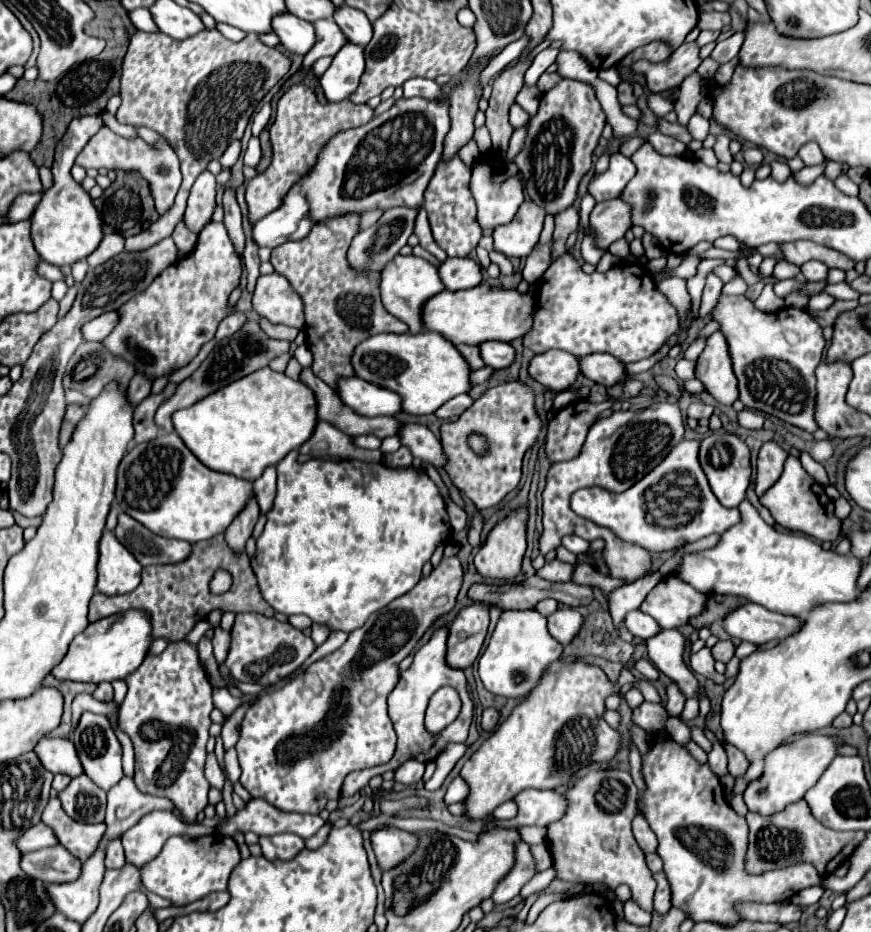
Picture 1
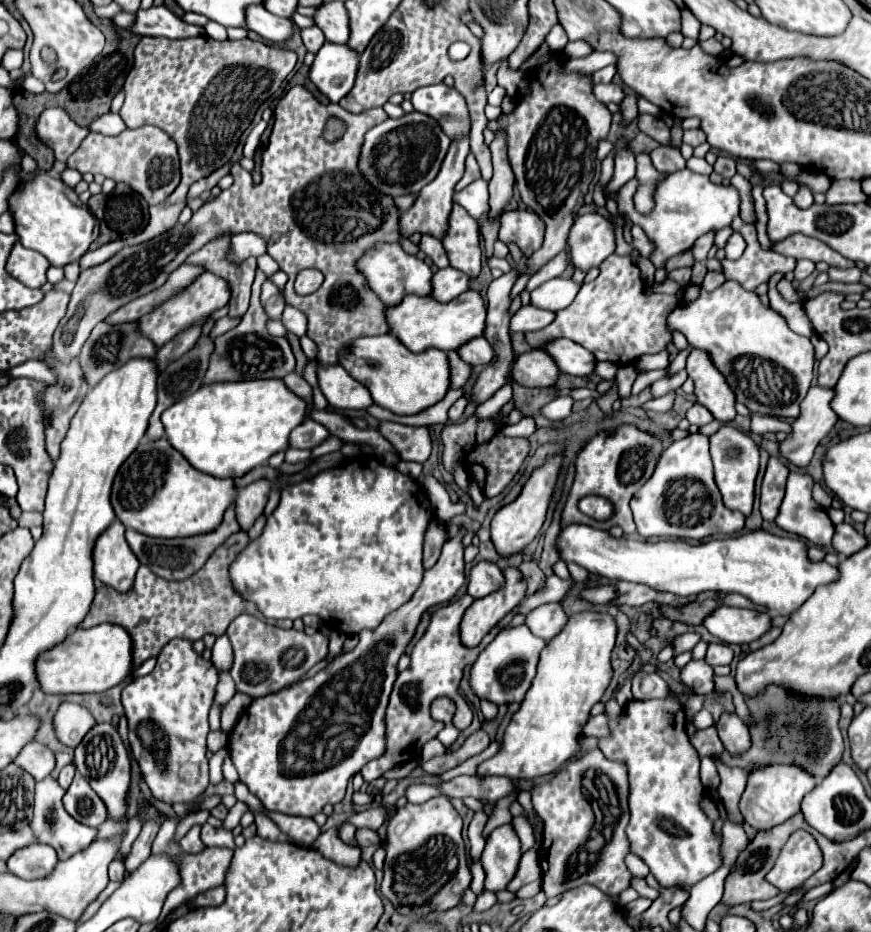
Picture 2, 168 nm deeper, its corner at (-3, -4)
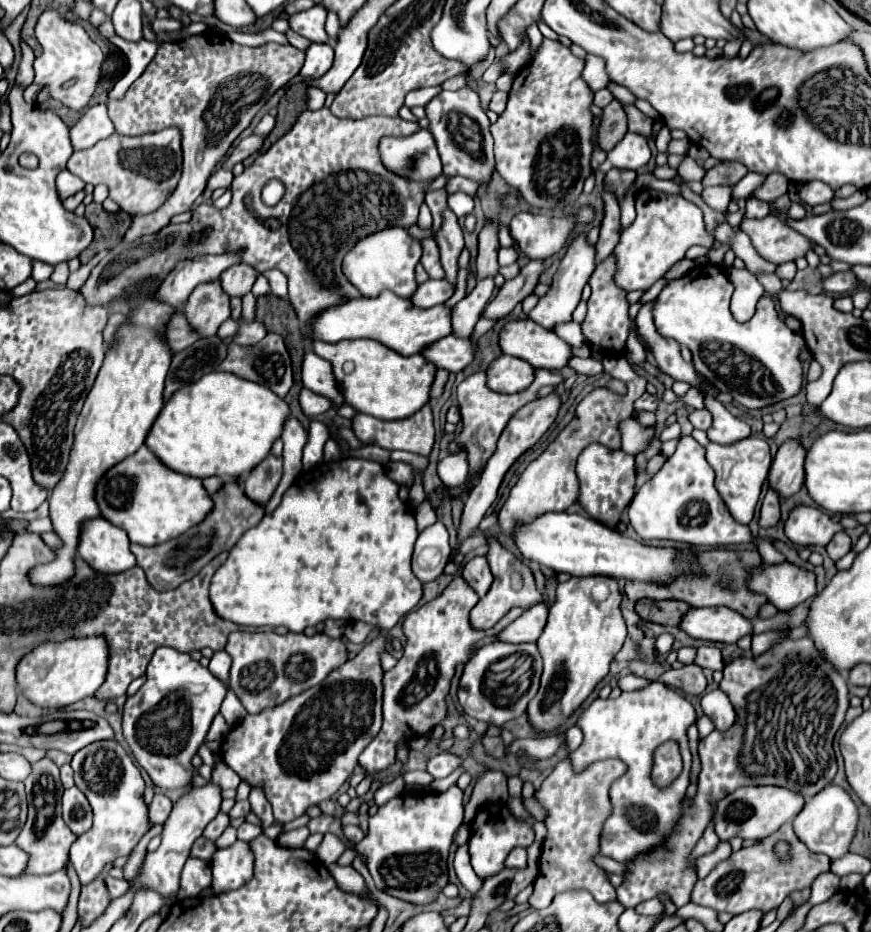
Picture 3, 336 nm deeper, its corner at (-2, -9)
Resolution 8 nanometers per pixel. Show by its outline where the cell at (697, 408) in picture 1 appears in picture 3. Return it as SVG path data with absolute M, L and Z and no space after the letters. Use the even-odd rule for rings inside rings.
M707 409L693 411L693 413L689 415L689 419L691 419L691 423L693 423L695 429L703 429L703 431L707 431L707 429L711 427L711 421L713 421L713 417L711 417L711 413L709 413Z

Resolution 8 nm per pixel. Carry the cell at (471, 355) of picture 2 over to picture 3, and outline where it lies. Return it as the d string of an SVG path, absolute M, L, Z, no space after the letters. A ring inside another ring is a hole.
M449 335L443 337L441 341L435 341L433 345L427 345L421 351L421 355L437 369L447 369L451 373L457 373L473 361L475 345L471 343L471 339L459 339Z

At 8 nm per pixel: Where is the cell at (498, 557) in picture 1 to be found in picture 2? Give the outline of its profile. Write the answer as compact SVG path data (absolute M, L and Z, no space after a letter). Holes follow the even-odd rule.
M554 456L542 468L534 470L532 476L528 478L526 486L522 488L520 496L512 504L500 508L496 512L496 516L492 518L492 544L494 544L494 548L500 556L508 558L512 554L520 554L540 532L542 522L546 518L548 500L552 496L554 482L556 482L556 476L558 476L558 466L560 466L560 456Z

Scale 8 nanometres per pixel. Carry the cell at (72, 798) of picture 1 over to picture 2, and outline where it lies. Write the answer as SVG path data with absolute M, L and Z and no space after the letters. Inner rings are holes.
M76 772L72 786L64 794L64 808L80 824L94 828L100 826L108 816L106 804L102 804L98 794L90 788L88 780L80 772Z

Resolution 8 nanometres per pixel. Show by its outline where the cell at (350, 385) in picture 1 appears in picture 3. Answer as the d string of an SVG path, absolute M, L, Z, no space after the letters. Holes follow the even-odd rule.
M311 349L305 351L305 357L303 357L303 385L315 393L321 393L333 399L335 405L343 405L343 397L337 391L337 383L329 361L317 357Z

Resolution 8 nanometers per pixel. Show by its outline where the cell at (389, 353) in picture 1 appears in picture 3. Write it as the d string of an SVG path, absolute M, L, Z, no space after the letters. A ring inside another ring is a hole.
M357 339L341 343L315 341L313 349L319 357L331 363L335 381L339 385L341 395L345 397L345 403L359 413L367 413L377 419L389 419L389 421L405 419L415 411L419 411L429 401L429 387L433 383L435 367L427 363L419 353L403 357L373 339ZM347 361L355 365L355 369L349 375L343 373L343 363Z

